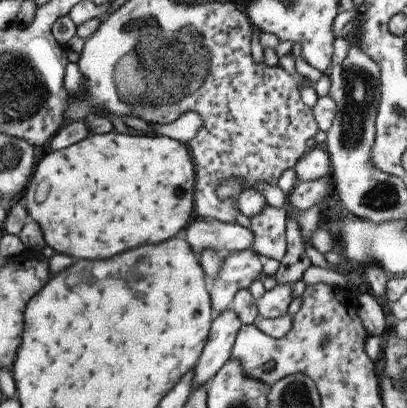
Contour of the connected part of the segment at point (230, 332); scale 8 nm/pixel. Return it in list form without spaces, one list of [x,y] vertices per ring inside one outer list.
[[[231,309],[223,311],[219,317],[215,317],[215,325],[211,325],[211,339],[207,341],[207,349],[203,349],[203,357],[199,357],[199,363],[193,369],[191,377],[191,389],[207,385],[213,375],[229,361],[229,353],[233,351],[233,343],[237,337],[241,323],[235,317]]]

